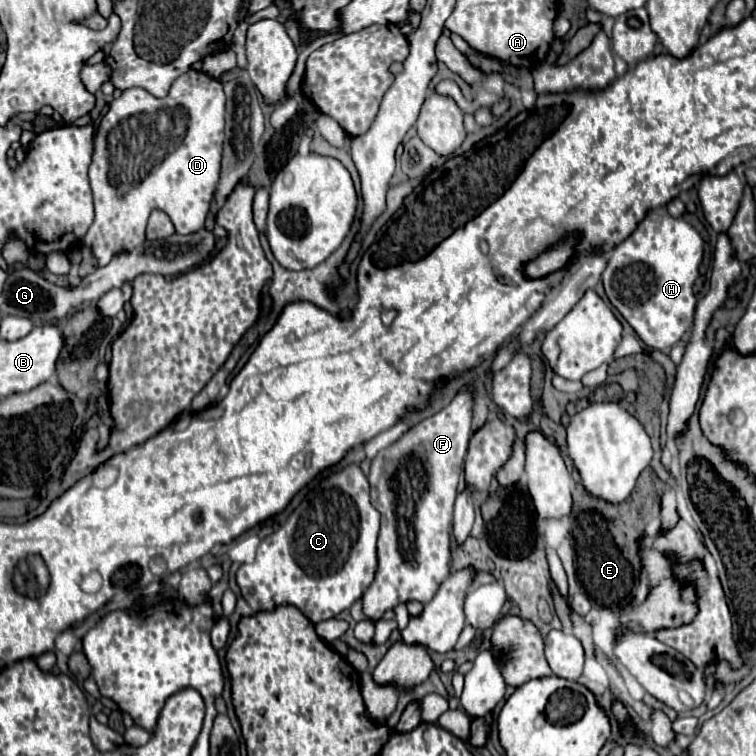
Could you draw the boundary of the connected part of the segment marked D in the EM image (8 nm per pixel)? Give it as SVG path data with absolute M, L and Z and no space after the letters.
M188 70L178 76L170 94L162 100L144 88L128 88L110 104L110 110L100 118L94 140L90 186L94 192L96 218L84 236L84 246L94 252L100 266L106 266L114 254L120 254L128 246L134 248L146 240L146 222L154 208L168 210L176 234L194 234L204 226L222 170L224 112L226 96L221 81L200 70Z

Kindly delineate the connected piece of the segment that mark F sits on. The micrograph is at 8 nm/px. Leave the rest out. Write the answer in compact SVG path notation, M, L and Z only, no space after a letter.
M462 386L454 400L444 406L434 416L412 426L404 432L396 442L380 450L370 464L368 482L372 490L372 506L380 512L380 536L378 536L378 568L372 584L364 592L364 614L370 620L380 620L386 610L392 610L400 602L416 600L416 602L430 602L438 592L440 584L450 574L452 552L450 552L450 526L452 526L452 506L458 494L458 482L462 474L462 462L466 456L468 440L472 434L472 406L474 398L468 386Z

